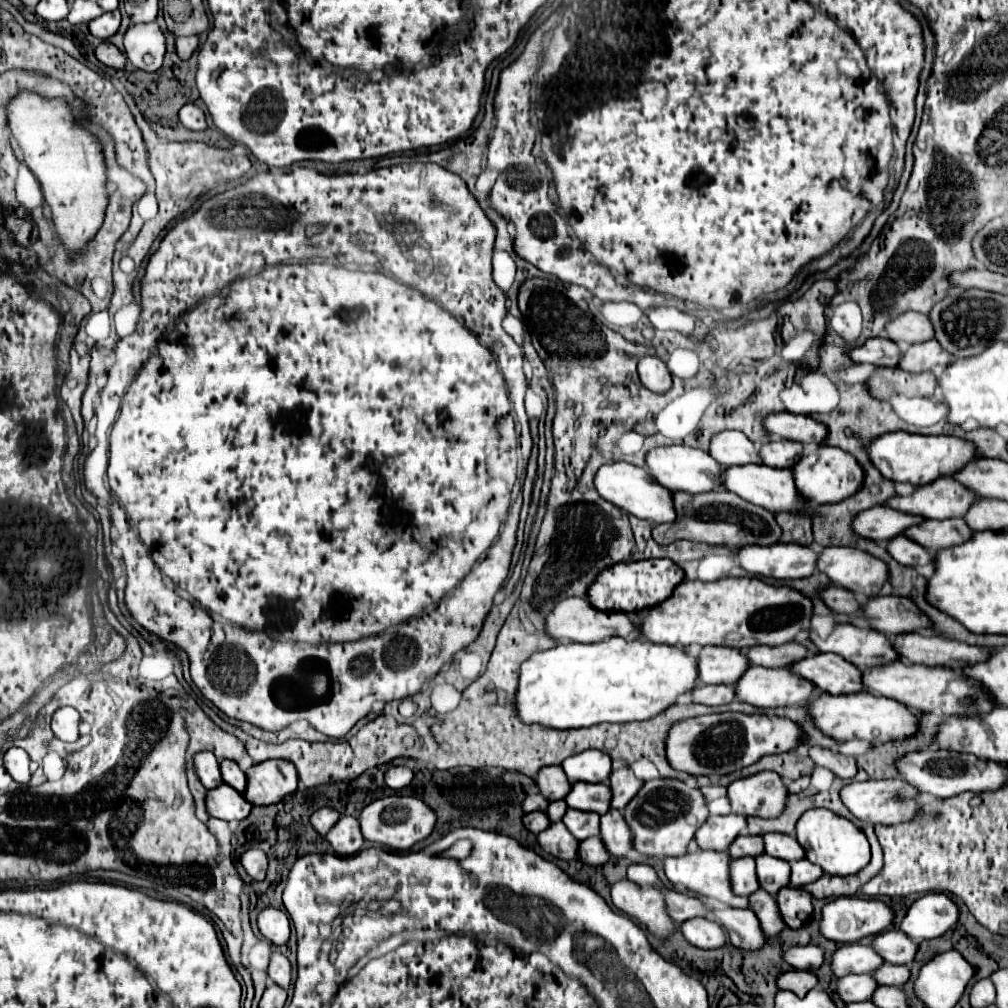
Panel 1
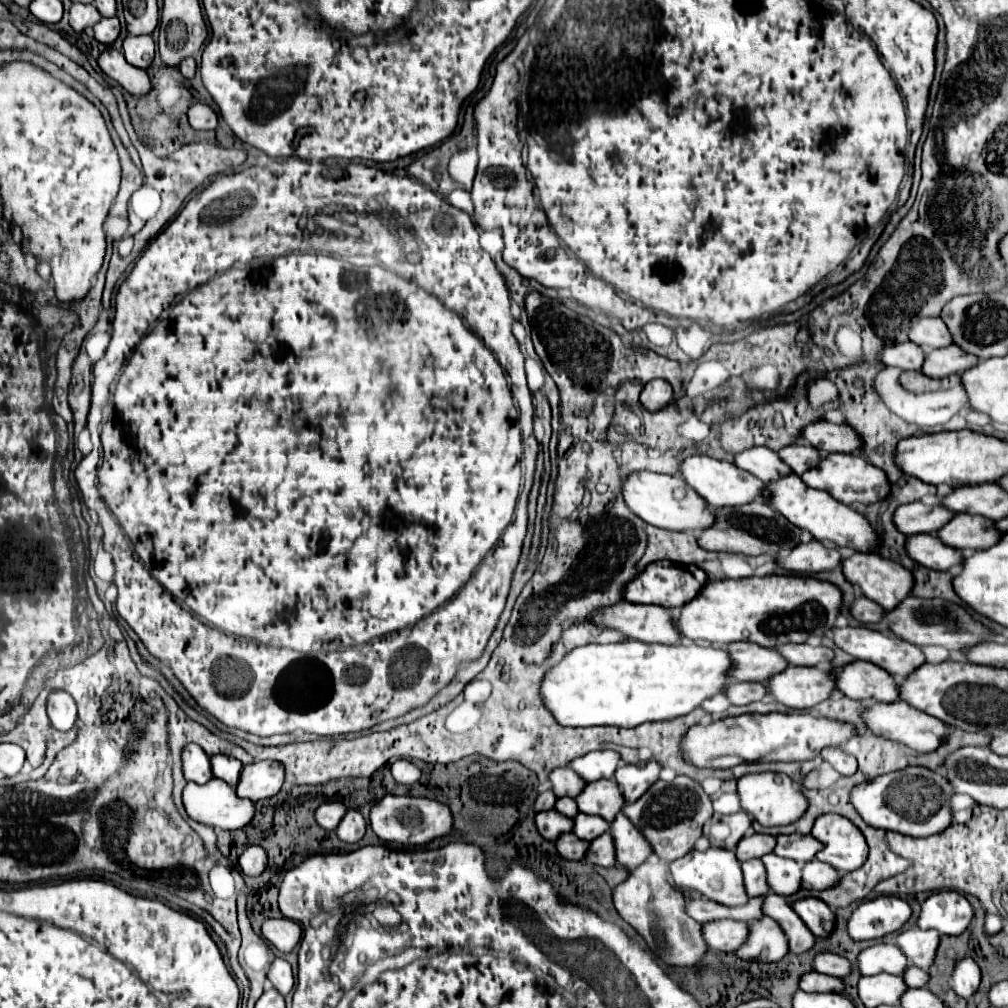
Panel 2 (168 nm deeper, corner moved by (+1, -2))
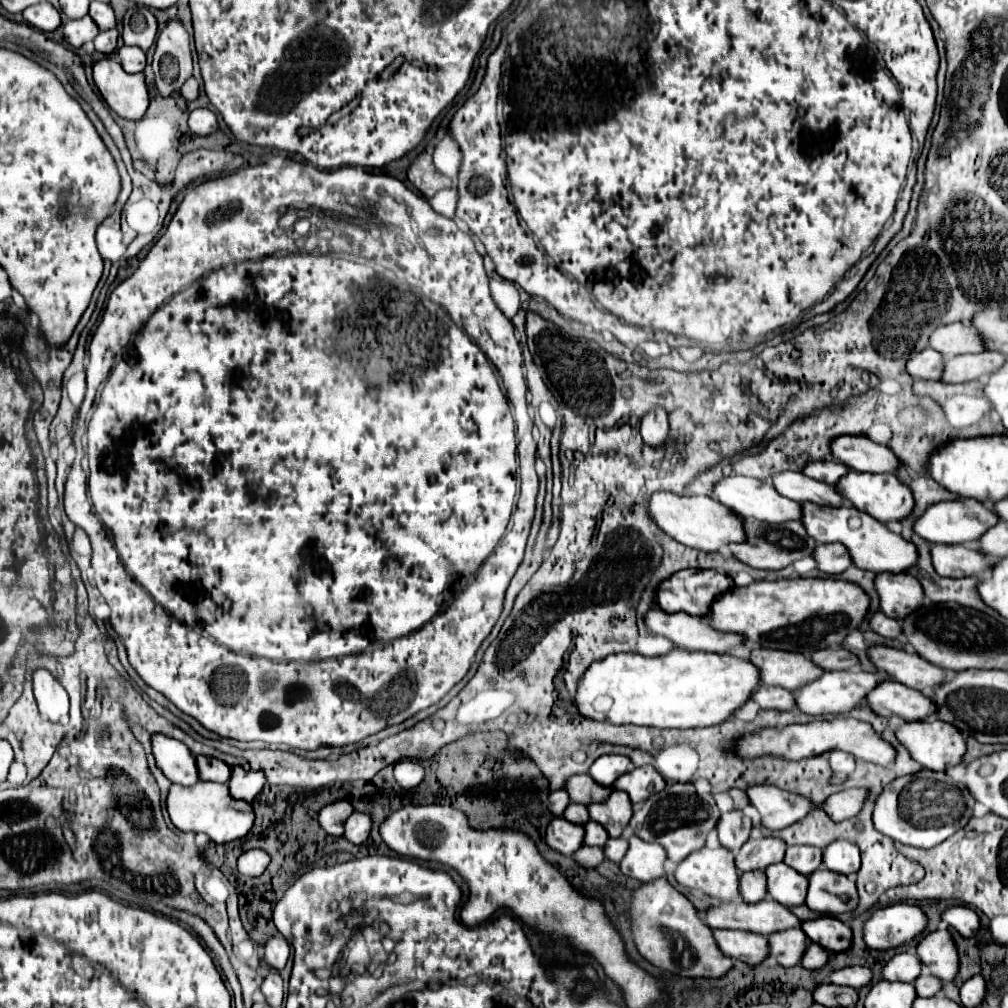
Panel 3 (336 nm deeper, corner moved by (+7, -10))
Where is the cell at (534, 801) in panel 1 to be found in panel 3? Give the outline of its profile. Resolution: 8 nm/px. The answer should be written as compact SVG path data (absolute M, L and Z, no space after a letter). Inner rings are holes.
M564 789L552 791L552 793L548 795L548 809L550 809L550 813L554 813L556 817L562 815L562 811L566 809L568 803L570 803L570 799L568 799L568 793L564 793Z

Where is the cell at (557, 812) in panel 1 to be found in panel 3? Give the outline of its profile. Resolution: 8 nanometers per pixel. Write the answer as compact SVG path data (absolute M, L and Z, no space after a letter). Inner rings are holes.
M570 803L566 807L566 811L562 813L562 817L570 823L576 823L576 825L584 825L590 817L588 817L588 809L586 805L578 805L578 803Z

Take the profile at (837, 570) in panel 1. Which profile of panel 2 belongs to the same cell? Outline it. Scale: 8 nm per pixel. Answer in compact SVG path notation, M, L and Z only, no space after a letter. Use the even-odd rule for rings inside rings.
M854 553L852 557L844 559L842 561L842 569L844 569L844 575L850 583L854 585L860 585L864 595L872 601L876 601L878 605L882 605L886 611L894 609L898 603L902 603L912 587L914 587L914 577L912 577L912 571L908 571L906 567L898 565L896 561L890 561L890 559L884 559L880 555L866 555L866 553Z

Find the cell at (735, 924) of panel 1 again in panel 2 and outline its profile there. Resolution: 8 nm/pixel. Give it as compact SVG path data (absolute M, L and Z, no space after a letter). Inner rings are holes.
M764 917L750 925L750 937L736 951L736 955L746 961L772 963L780 961L788 951L790 947L786 935L782 933L782 927L772 917Z

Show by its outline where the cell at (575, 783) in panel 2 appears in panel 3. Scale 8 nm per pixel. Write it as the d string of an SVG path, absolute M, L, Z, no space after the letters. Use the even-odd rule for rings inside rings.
M584 773L568 777L564 789L566 789L570 801L582 803L582 805L590 805L590 801L604 801L604 797L608 797L608 789L604 789L602 785L596 785Z

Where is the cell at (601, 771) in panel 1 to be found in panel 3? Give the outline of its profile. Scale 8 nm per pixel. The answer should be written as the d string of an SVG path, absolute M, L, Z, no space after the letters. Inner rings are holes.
M604 755L598 757L592 767L588 769L588 775L602 787L610 787L612 781L616 777L620 777L620 773L626 773L630 769L630 761L626 757L620 755Z

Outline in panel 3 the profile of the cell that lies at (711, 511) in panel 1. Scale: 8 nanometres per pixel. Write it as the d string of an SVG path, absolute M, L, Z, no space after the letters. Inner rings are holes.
M744 519L744 533L746 533L746 541L744 543L732 543L730 551L732 555L754 567L754 569L784 569L788 567L792 561L808 557L812 553L812 549L816 547L816 543L812 541L812 537L808 537L804 533L804 527L798 521L784 521L784 523L764 523L764 521L756 521L756 519Z

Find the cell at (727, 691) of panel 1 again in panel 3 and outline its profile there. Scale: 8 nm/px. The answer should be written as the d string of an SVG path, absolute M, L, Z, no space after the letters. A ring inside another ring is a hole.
M760 685L750 695L752 701L760 705L760 709L792 709L792 693L782 687L766 687Z

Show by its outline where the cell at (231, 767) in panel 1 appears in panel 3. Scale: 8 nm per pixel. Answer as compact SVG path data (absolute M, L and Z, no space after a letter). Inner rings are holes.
M200 755L200 757L196 757L196 765L198 765L198 777L200 777L200 781L228 783L228 779L232 775L232 767L228 767L220 759L212 759L212 757Z

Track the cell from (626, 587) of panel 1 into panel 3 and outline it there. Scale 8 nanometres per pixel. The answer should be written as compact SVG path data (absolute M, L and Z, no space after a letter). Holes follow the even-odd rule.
M684 569L662 581L654 593L654 605L666 613L688 613L704 617L708 605L724 593L724 589L734 587L732 579L704 569Z

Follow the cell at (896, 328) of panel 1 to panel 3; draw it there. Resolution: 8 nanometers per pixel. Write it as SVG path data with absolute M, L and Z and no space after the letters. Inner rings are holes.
M950 323L944 327L938 327L928 337L928 347L936 349L944 357L954 357L962 353L982 353L980 339L968 325L964 323Z

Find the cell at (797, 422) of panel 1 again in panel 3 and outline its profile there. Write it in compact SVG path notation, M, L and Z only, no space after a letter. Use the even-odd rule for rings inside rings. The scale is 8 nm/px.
M840 435L830 441L830 453L842 465L866 473L890 473L896 457L886 445L874 443L862 435Z

